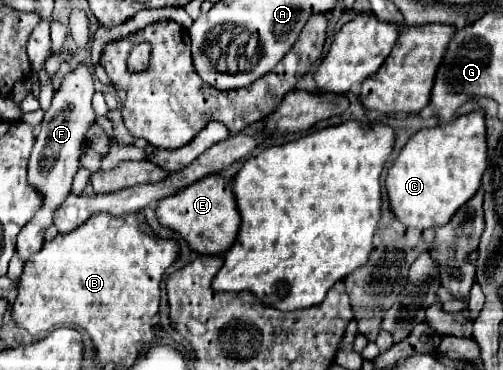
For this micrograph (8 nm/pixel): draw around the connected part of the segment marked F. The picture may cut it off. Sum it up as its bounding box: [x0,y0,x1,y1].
[16,62,96,262]

